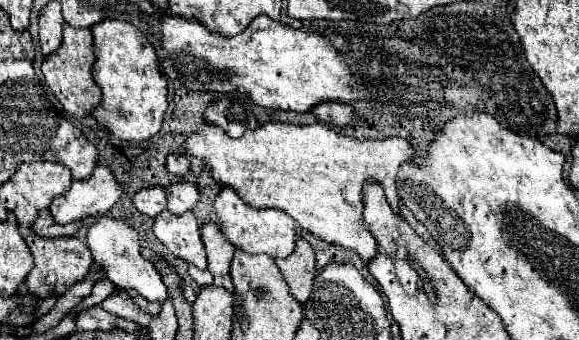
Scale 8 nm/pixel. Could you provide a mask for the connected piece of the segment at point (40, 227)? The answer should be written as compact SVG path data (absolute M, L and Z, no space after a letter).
M45 208L39 212L35 224L31 226L31 230L39 236L39 238L59 238L59 236L73 236L77 230L81 228L81 222L73 222L67 226L59 226L55 224L55 220L51 218L51 212Z

